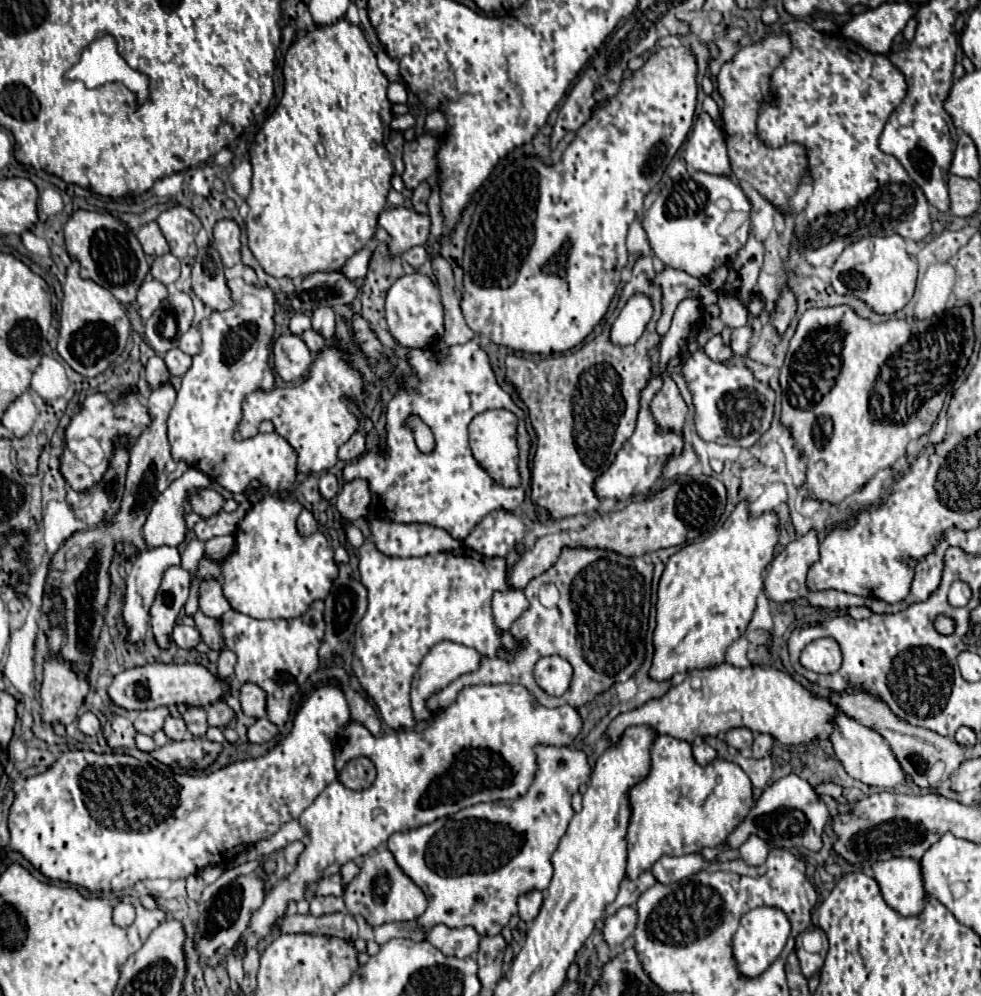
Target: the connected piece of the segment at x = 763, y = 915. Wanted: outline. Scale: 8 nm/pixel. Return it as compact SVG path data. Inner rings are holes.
M779 908L749 910L741 918L741 924L731 942L733 958L737 962L737 972L743 978L759 978L779 958L789 936L791 936L791 922L783 910L779 910Z

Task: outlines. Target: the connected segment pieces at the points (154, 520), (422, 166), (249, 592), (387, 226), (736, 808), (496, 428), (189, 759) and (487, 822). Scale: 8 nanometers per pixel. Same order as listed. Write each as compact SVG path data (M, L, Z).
M189 468L167 492L159 494L145 524L143 538L147 546L179 546L185 540L187 526L183 522L183 500L191 488L209 488L213 482L197 468Z
M427 134L417 136L411 142L405 142L405 150L403 150L405 172L401 176L405 182L405 188L413 190L421 182L429 180L435 174L435 170L437 170L437 162L435 162L437 144L439 144L439 140L435 136L427 136Z
M263 494L239 522L233 552L219 562L203 556L195 578L199 582L211 578L219 580L231 608L251 618L301 616L311 602L327 598L339 574L327 538L319 530L309 536L299 534L297 516L301 510L303 506L293 498Z
M405 206L389 208L379 214L379 226L389 234L389 254L391 258L401 256L413 246L425 244L429 238L429 216L417 214Z
M657 736L651 748L653 768L649 776L637 784L629 793L633 800L633 818L627 831L627 866L626 874L635 880L639 874L649 870L665 852L669 856L681 856L699 852L707 846L721 846L727 842L729 834L747 818L749 810L753 808L753 786L749 776L733 762L727 760L713 760L707 766L699 766L691 754L691 744L683 740L675 740L671 736Z
M491 410L481 412L469 424L469 444L477 462L491 474L491 478L501 486L519 486L519 470L517 470L517 440L515 440L517 418L511 412Z
M185 738L169 740L165 746L155 748L151 756L169 766L179 764L181 768L207 768L219 752L219 742L211 742L207 738Z
M539 746L535 748L539 756L539 770L535 774L535 782L529 792L519 800L507 802L491 802L491 804L475 804L471 808L461 810L455 816L439 818L431 824L411 828L407 832L395 832L387 848L397 854L397 864L401 870L425 890L429 906L423 916L417 918L419 934L411 936L411 928L391 928L391 924L383 924L375 928L375 938L379 944L389 938L411 938L425 940L425 932L435 924L445 924L449 928L465 928L471 926L479 936L495 936L503 926L509 924L509 918L517 912L517 896L529 890L545 890L551 882L551 856L557 850L559 840L565 836L573 808L571 796L578 792L579 786L588 783L591 767L587 764L587 756L581 750L555 748L555 746Z

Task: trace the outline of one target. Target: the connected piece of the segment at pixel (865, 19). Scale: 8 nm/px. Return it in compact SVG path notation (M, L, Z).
M887 2L875 10L867 10L863 14L853 16L843 26L843 36L853 38L869 52L889 54L895 34L899 34L907 20L915 16L917 6L909 2Z

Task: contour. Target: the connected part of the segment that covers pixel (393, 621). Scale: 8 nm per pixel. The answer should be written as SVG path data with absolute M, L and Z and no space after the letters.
M373 542L359 548L359 574L361 584L369 592L369 608L355 630L355 654L353 672L359 678L363 690L375 700L385 724L389 728L413 728L413 712L409 702L411 678L417 672L419 662L441 640L451 640L475 648L483 656L495 656L497 648L515 650L517 642L509 632L499 632L491 614L491 596L495 590L509 590L505 580L507 564L503 558L487 558L467 546L457 550L439 552L435 556L421 558L389 558L383 556Z

